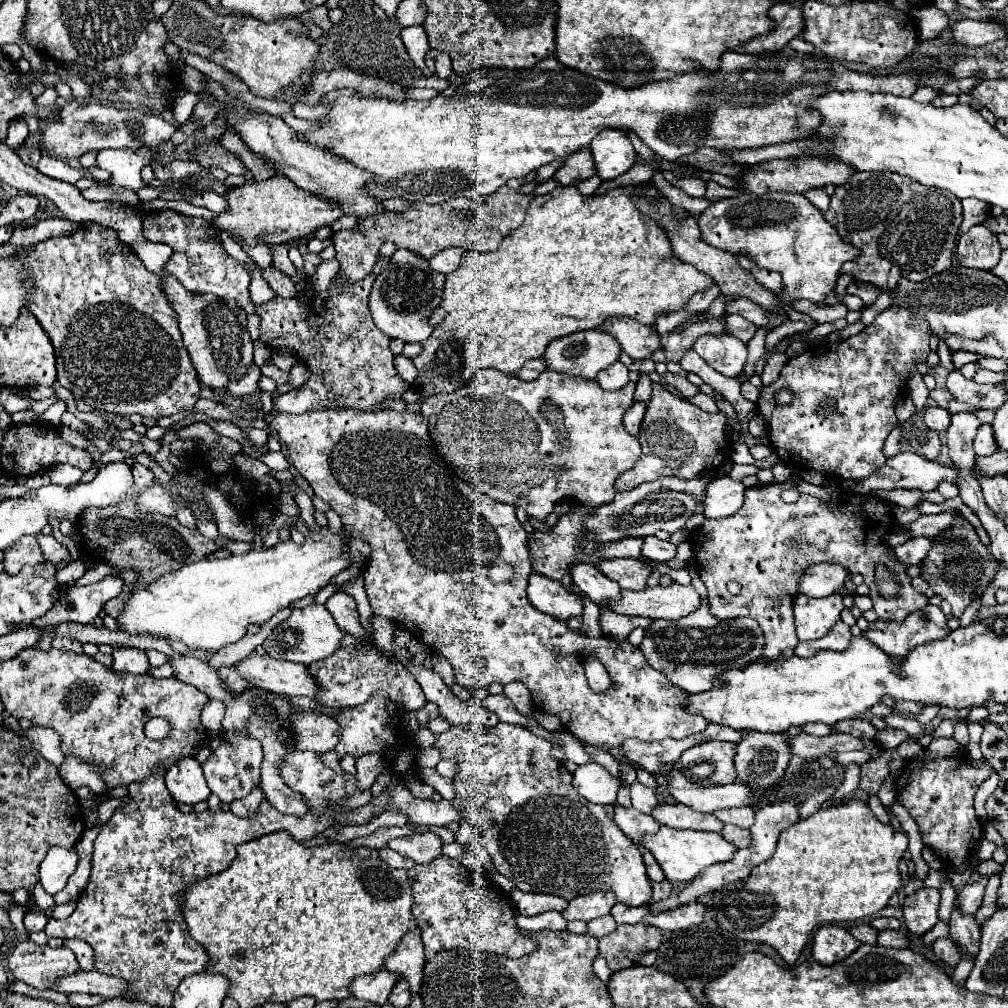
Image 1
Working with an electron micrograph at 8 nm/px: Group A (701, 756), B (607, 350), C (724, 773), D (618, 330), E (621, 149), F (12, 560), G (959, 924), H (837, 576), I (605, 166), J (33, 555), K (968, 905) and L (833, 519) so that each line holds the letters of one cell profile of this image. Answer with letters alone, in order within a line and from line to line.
A C
B
D
E I
F J
G
H
K
L

